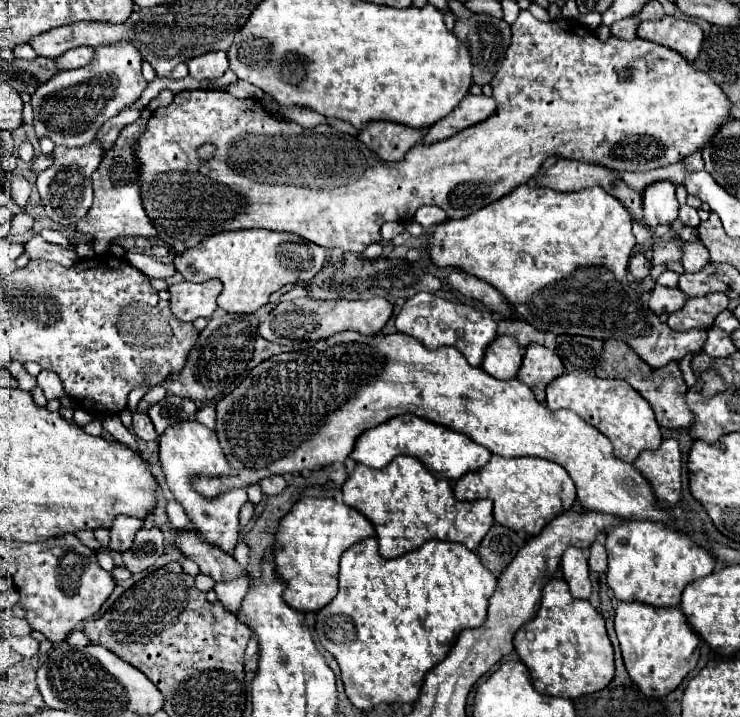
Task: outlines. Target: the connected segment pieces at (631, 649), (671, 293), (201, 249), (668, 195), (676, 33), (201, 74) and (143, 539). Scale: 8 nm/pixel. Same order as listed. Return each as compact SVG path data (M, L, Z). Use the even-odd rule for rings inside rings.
M638 601L620 603L614 617L614 629L620 641L626 671L648 697L668 695L696 667L700 639L688 625L680 607L656 609Z
M656 285L656 287L650 291L648 307L650 307L656 315L672 313L672 311L680 309L686 299L688 299L688 296L684 295L684 293L682 293L680 289L676 289L676 287L662 287L662 285Z
M238 229L232 233L218 233L204 239L198 247L186 249L174 259L174 267L186 281L202 283L218 277L224 283L218 307L228 313L254 313L268 303L268 297L288 283L312 279L326 261L326 249L300 239L286 231Z
M658 181L644 191L644 223L648 227L670 225L678 217L678 201L674 195L674 185L668 181Z
M664 15L656 21L642 21L638 27L638 37L666 45L684 55L688 61L694 61L700 53L704 31L692 21L674 15Z
M212 51L202 57L194 57L190 63L190 77L202 81L202 79L214 79L222 77L228 69L228 55L224 51Z
M142 527L136 533L132 547L122 553L122 559L124 559L124 565L132 573L140 573L140 571L146 571L148 567L152 567L162 551L164 551L162 531L158 527L150 527L150 529Z

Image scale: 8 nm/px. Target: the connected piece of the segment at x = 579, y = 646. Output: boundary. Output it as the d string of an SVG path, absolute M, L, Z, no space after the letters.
M564 579L546 583L536 617L514 635L514 649L530 669L534 687L544 695L576 699L604 689L614 677L614 651L604 617L588 601L572 597Z

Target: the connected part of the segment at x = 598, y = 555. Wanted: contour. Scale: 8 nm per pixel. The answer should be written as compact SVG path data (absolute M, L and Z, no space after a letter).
M600 541L592 543L588 563L590 563L590 569L596 571L596 573L604 573L606 571L606 549L604 549L604 545Z

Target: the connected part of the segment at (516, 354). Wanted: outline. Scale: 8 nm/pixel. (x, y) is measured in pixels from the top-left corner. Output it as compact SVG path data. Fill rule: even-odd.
M496 337L486 349L482 369L496 379L514 379L522 363L522 347L514 337Z

